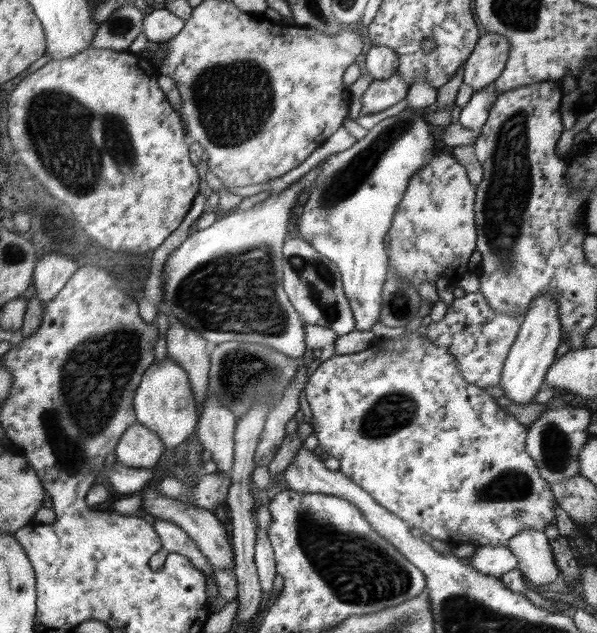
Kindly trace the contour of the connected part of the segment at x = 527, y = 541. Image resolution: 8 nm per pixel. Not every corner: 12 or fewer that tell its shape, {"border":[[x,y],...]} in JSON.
{"border":[[521,532],[505,546],[532,588],[561,575],[544,532]]}

